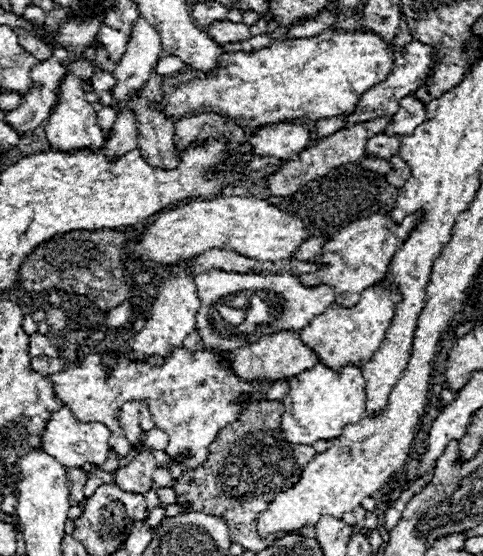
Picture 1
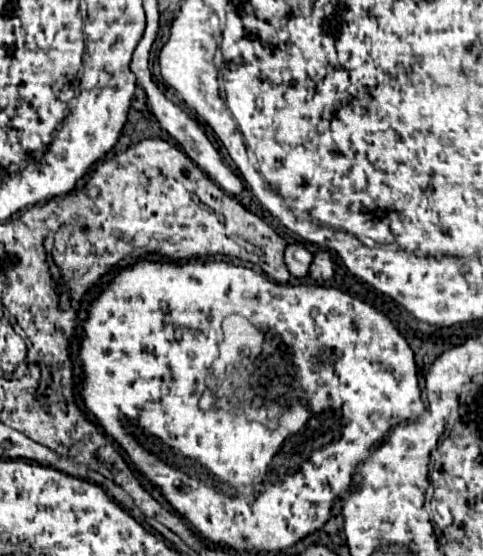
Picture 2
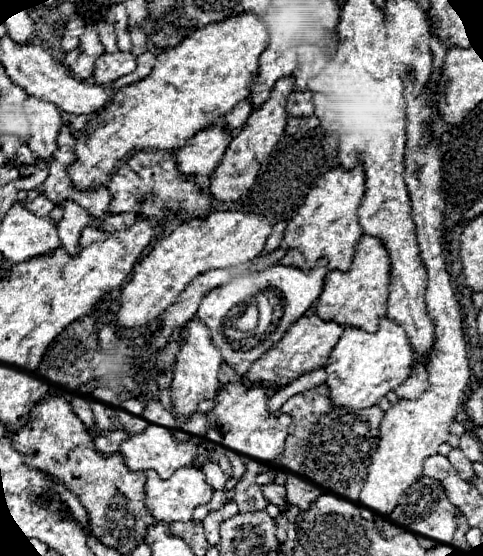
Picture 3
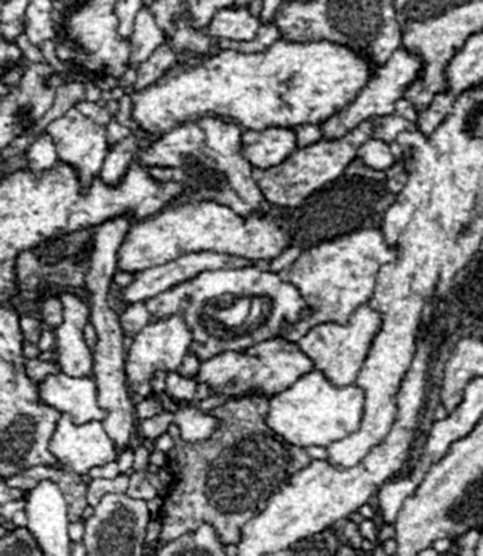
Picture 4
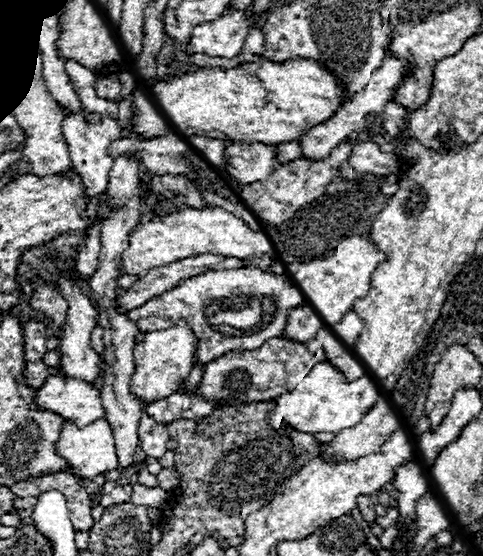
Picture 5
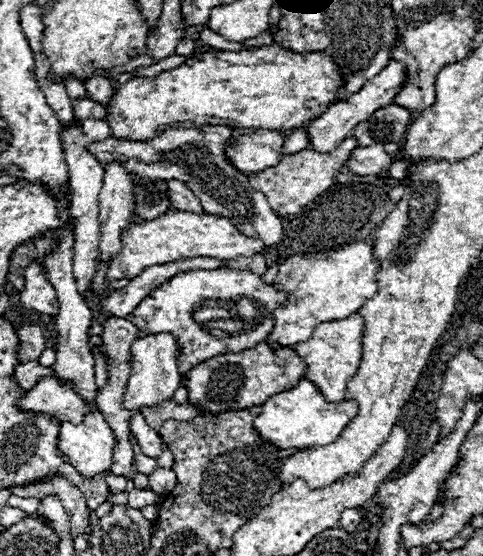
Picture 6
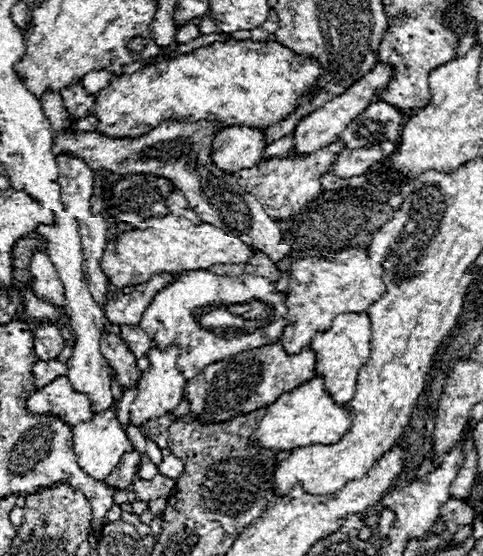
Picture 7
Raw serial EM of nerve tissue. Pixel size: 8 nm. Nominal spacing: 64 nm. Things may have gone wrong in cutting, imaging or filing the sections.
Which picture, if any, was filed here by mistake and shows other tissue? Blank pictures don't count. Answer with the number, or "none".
2

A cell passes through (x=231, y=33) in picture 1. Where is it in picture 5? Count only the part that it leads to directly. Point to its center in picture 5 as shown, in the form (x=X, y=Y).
(x=222, y=39)

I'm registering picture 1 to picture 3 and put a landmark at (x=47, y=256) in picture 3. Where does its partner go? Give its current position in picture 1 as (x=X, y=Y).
(x=86, y=163)

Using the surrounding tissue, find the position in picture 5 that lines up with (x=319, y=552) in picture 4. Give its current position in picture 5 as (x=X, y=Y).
(x=334, y=537)

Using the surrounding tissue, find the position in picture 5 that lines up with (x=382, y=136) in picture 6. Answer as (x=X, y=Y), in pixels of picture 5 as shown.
(x=375, y=136)

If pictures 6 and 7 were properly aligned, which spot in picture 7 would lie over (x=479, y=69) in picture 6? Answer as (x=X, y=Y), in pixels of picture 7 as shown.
(x=472, y=65)

